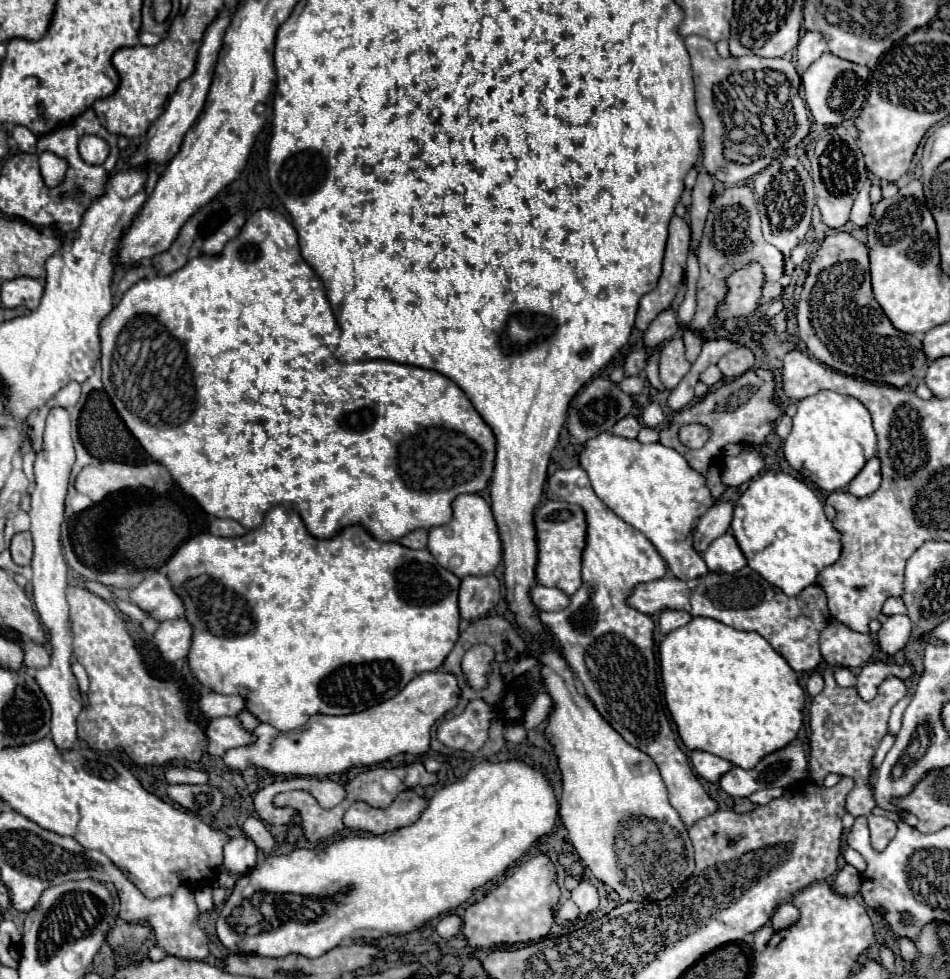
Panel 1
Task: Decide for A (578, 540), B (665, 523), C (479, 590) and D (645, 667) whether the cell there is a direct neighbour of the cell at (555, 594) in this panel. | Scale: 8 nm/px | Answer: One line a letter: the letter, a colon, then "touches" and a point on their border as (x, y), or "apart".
A: touches (554, 586)
B: apart
C: apart
D: touches (558, 610)

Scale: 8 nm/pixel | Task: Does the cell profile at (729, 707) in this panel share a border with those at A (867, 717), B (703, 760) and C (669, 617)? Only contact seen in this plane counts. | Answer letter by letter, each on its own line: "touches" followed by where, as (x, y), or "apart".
A: touches (806, 706)
B: touches (716, 755)
C: touches (677, 628)

